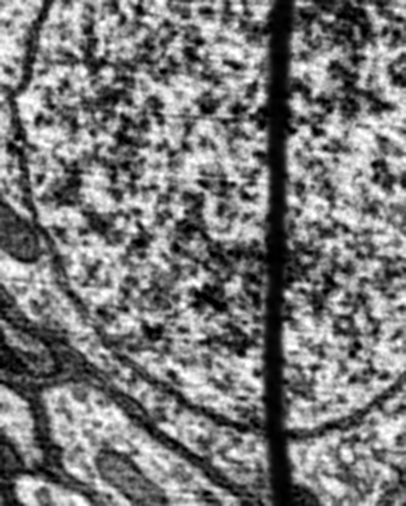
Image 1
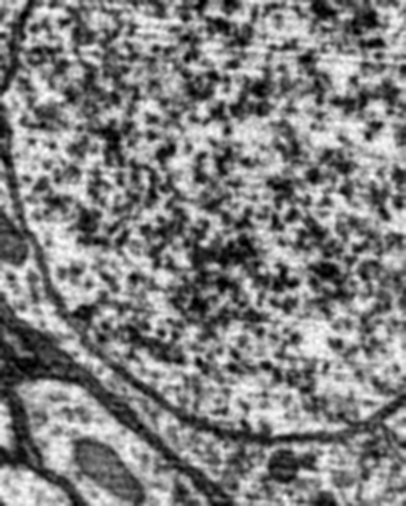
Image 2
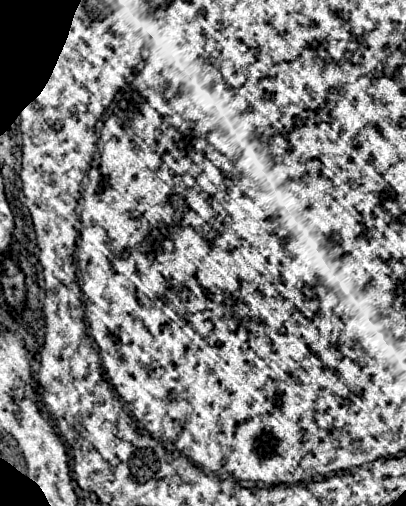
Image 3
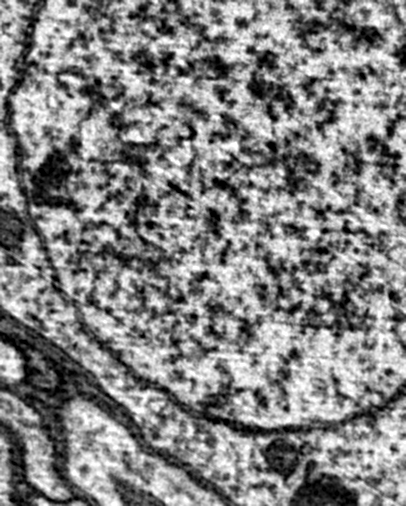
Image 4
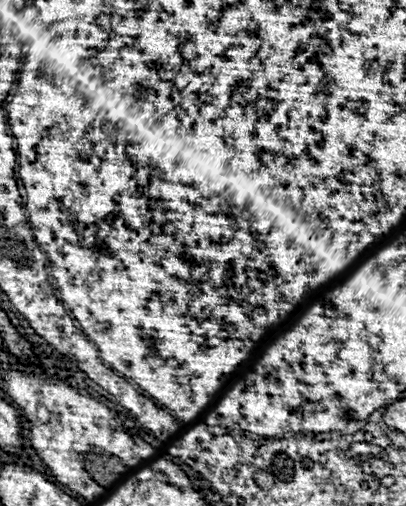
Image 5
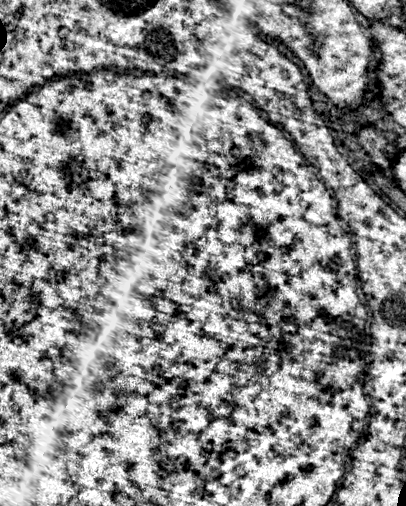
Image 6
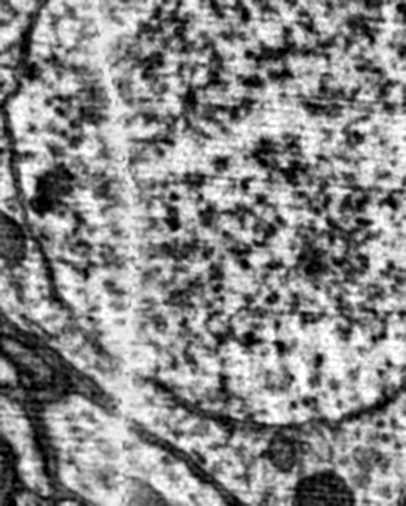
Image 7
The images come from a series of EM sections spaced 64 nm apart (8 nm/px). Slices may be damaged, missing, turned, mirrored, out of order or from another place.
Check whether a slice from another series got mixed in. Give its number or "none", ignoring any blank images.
none

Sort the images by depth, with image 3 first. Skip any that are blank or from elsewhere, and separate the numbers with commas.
3, 6, 4, 7, 1, 2, 5

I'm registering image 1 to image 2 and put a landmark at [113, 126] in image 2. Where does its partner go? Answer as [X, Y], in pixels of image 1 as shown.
[125, 126]

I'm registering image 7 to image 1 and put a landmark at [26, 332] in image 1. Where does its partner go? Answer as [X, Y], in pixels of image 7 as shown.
[14, 339]

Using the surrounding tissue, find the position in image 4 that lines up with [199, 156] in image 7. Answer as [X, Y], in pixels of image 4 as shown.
[199, 163]

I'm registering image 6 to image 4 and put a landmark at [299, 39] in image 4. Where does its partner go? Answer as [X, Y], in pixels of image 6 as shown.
[70, 439]

